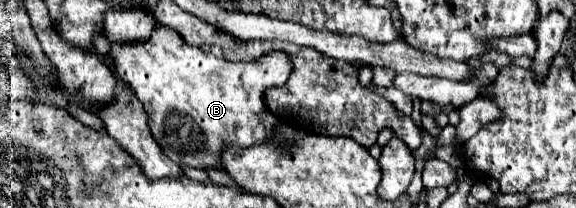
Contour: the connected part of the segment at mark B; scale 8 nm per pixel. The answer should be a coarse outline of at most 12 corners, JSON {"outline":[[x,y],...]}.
{"outline":[[155,26],[95,52],[141,100],[161,150],[221,168],[273,136],[263,102],[291,58],[225,62]]}

